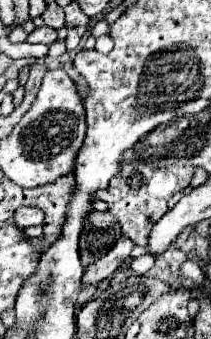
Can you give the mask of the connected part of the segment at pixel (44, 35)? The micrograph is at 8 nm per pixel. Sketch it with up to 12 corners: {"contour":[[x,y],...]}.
{"contour":[[43,25],[35,29],[27,43],[51,45],[57,31]]}

